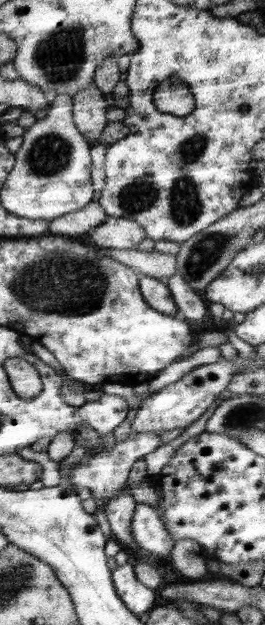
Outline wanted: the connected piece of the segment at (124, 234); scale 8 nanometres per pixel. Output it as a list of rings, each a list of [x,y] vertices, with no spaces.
[[[108,216],[105,222],[88,232],[85,241],[95,247],[129,250],[137,249],[147,237],[145,229],[137,222]]]

